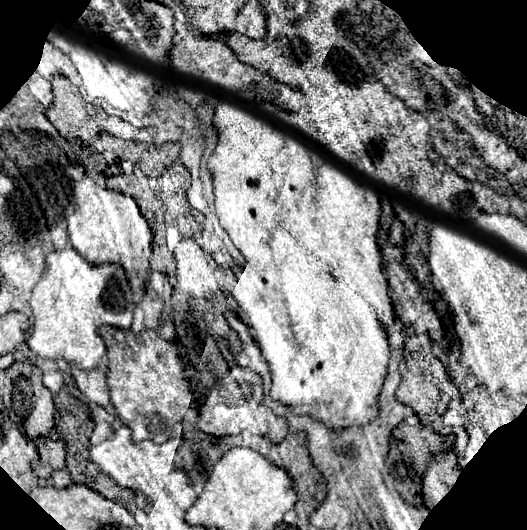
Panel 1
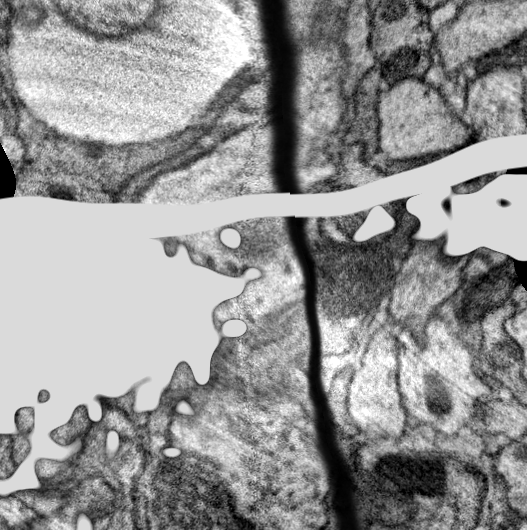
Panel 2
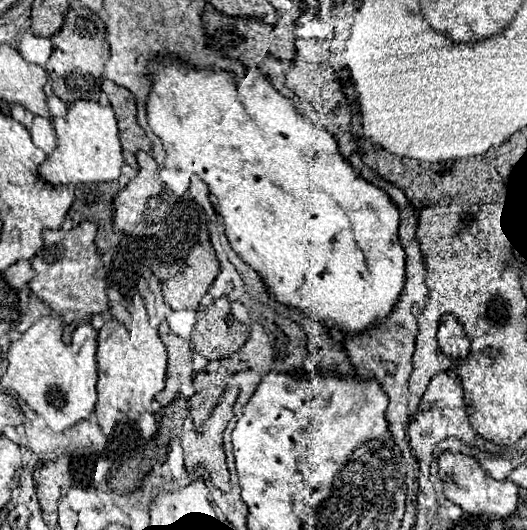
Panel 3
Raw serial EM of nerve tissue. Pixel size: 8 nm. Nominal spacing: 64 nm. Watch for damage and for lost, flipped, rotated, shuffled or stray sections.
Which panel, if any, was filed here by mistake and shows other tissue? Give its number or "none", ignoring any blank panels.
none

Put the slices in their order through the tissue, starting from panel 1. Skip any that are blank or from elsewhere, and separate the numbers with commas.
1, 3, 2

